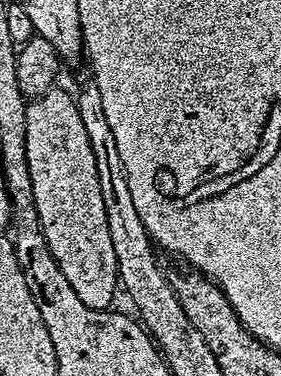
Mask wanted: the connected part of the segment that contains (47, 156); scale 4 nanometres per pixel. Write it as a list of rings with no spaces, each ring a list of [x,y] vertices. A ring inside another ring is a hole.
[[[54,86],[49,92],[30,99],[25,105],[27,110],[27,166],[31,170],[31,182],[35,190],[35,206],[41,219],[41,233],[45,236],[47,246],[51,250],[54,262],[63,270],[63,278],[71,282],[71,290],[79,294],[79,302],[83,306],[91,306],[91,310],[109,310],[114,307],[113,295],[119,292],[119,281],[117,279],[117,263],[115,262],[115,249],[111,243],[111,230],[107,230],[107,210],[103,210],[103,194],[99,191],[99,170],[95,170],[95,154],[91,150],[91,138],[87,138],[87,130],[83,126],[83,118],[79,118],[76,99],[69,96],[61,89],[61,86]]]

